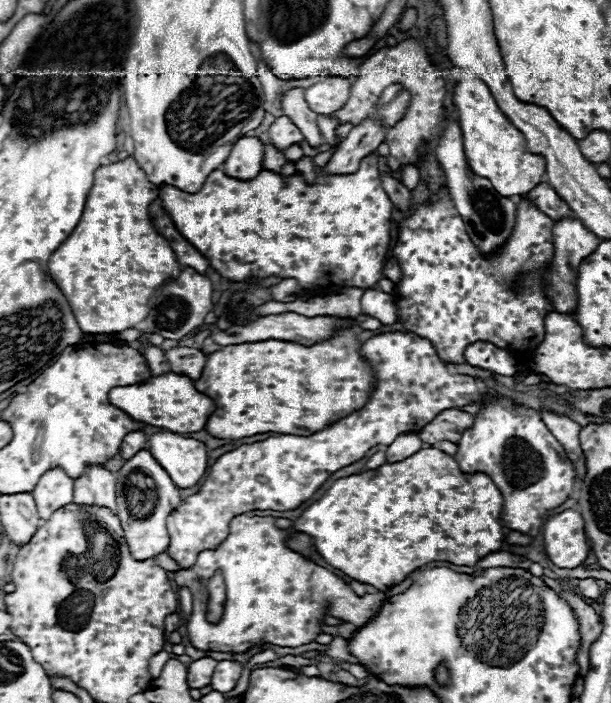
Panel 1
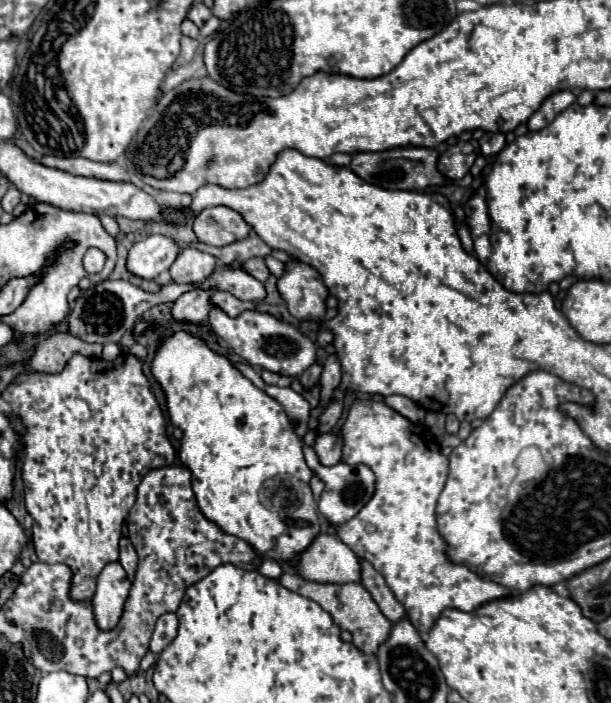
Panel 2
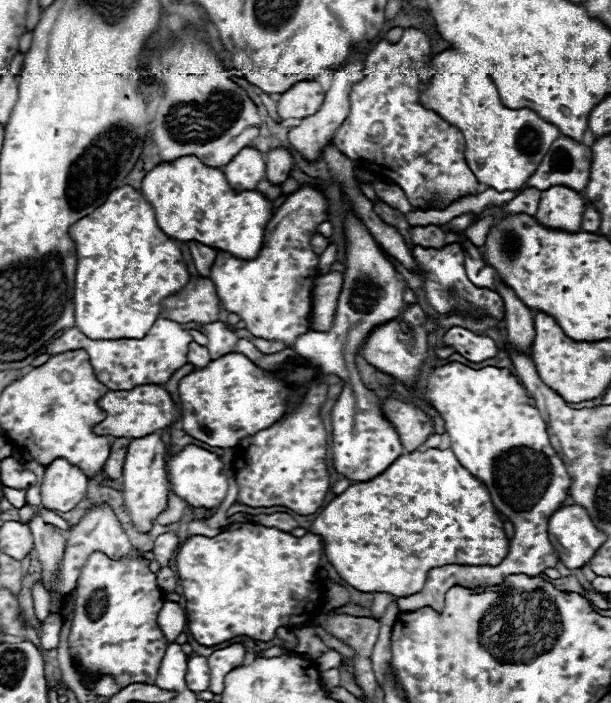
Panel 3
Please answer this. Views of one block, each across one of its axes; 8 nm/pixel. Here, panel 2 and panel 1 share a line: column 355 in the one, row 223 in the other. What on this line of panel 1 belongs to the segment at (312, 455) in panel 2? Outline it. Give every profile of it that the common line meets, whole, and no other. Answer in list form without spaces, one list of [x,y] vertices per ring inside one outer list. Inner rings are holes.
[[[448,122],[444,136],[440,138],[438,148],[436,148],[436,160],[446,172],[450,198],[454,202],[454,208],[462,216],[466,224],[466,232],[470,240],[474,242],[474,246],[482,252],[482,256],[492,256],[494,252],[502,250],[516,224],[516,204],[510,198],[500,196],[486,178],[480,178],[470,170],[464,158],[464,144],[462,144],[458,122]]]

